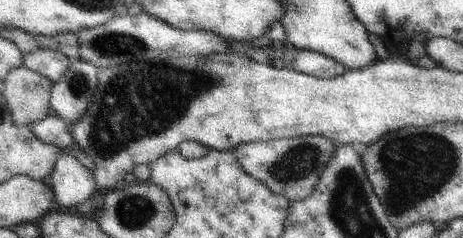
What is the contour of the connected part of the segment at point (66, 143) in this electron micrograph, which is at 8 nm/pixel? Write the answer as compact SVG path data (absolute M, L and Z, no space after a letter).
M52 113L32 126L32 131L41 142L55 145L63 150L69 150L74 145L71 129L72 125L69 122Z

